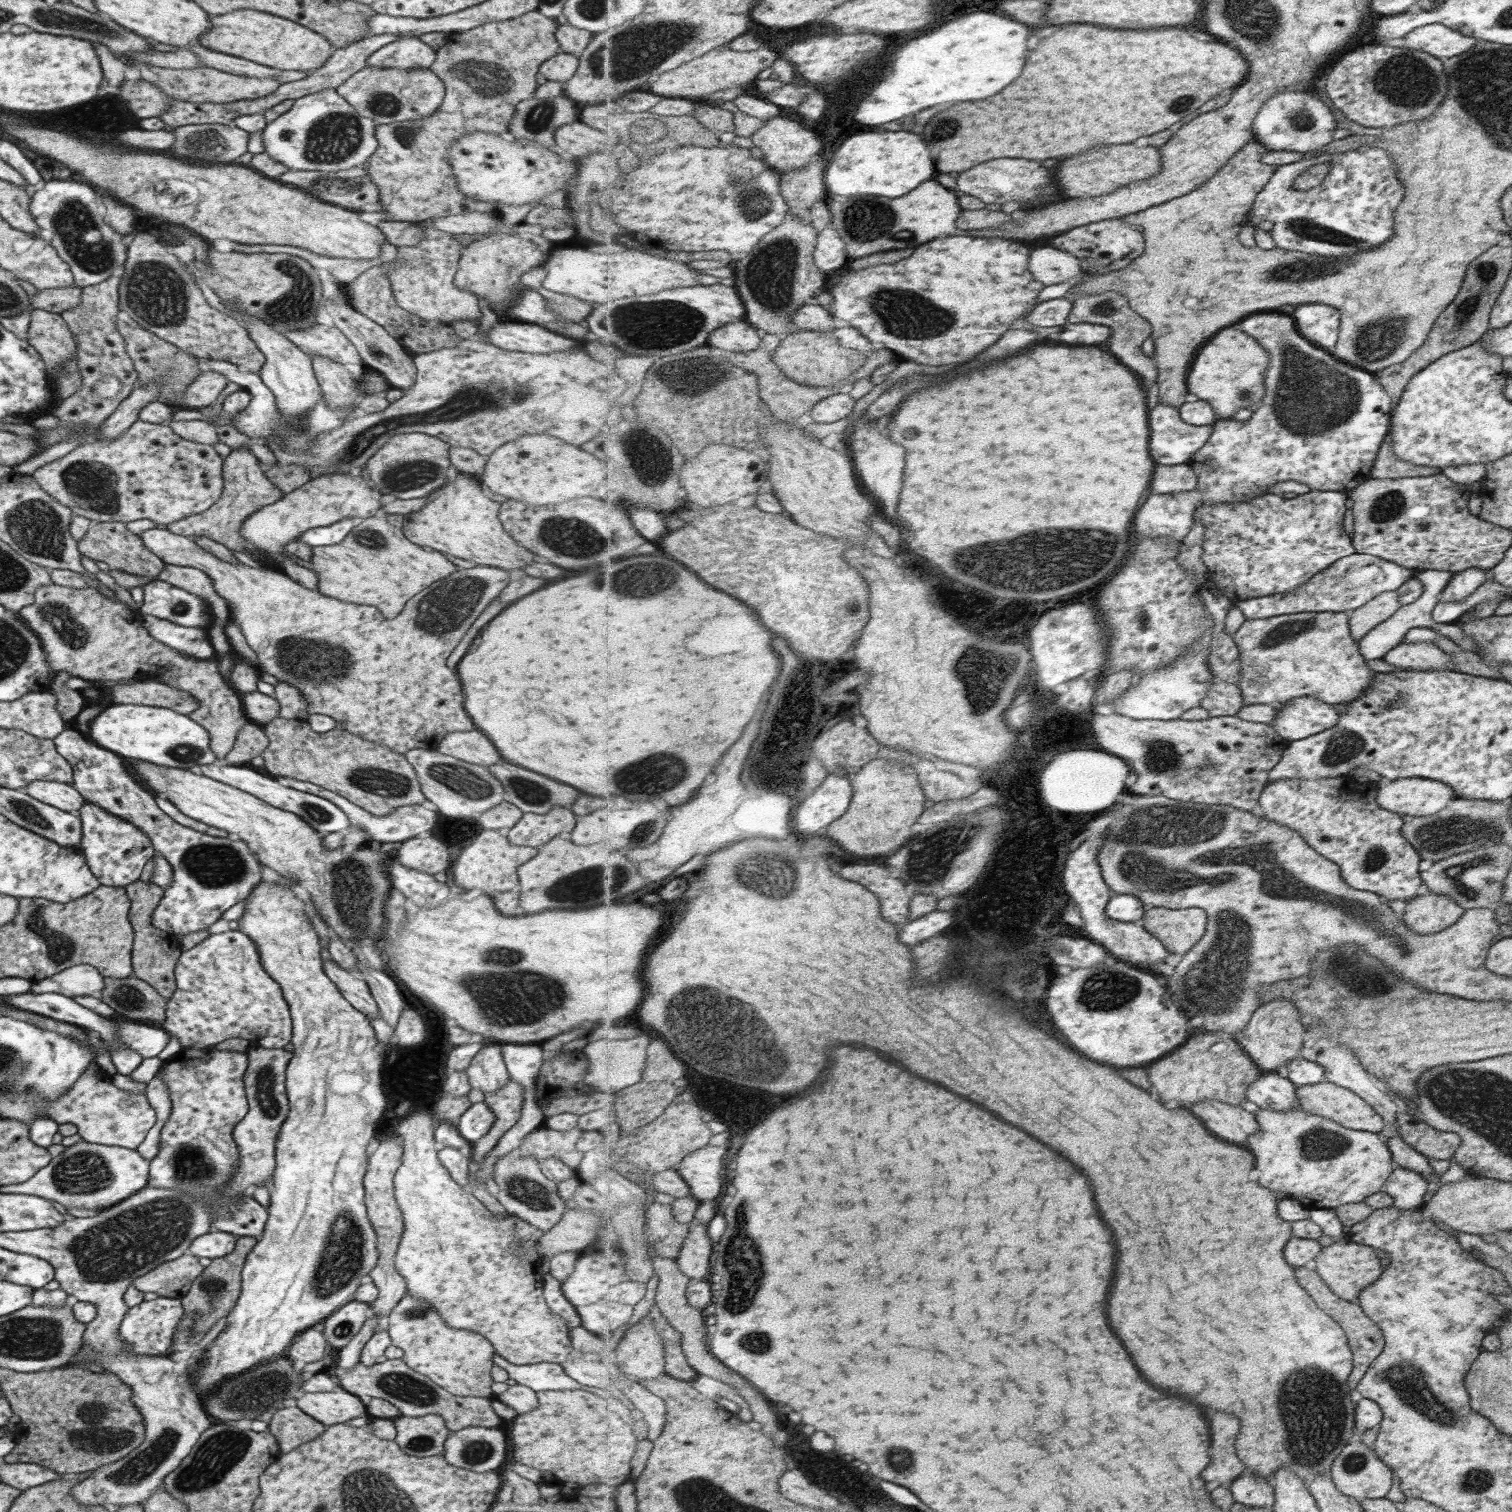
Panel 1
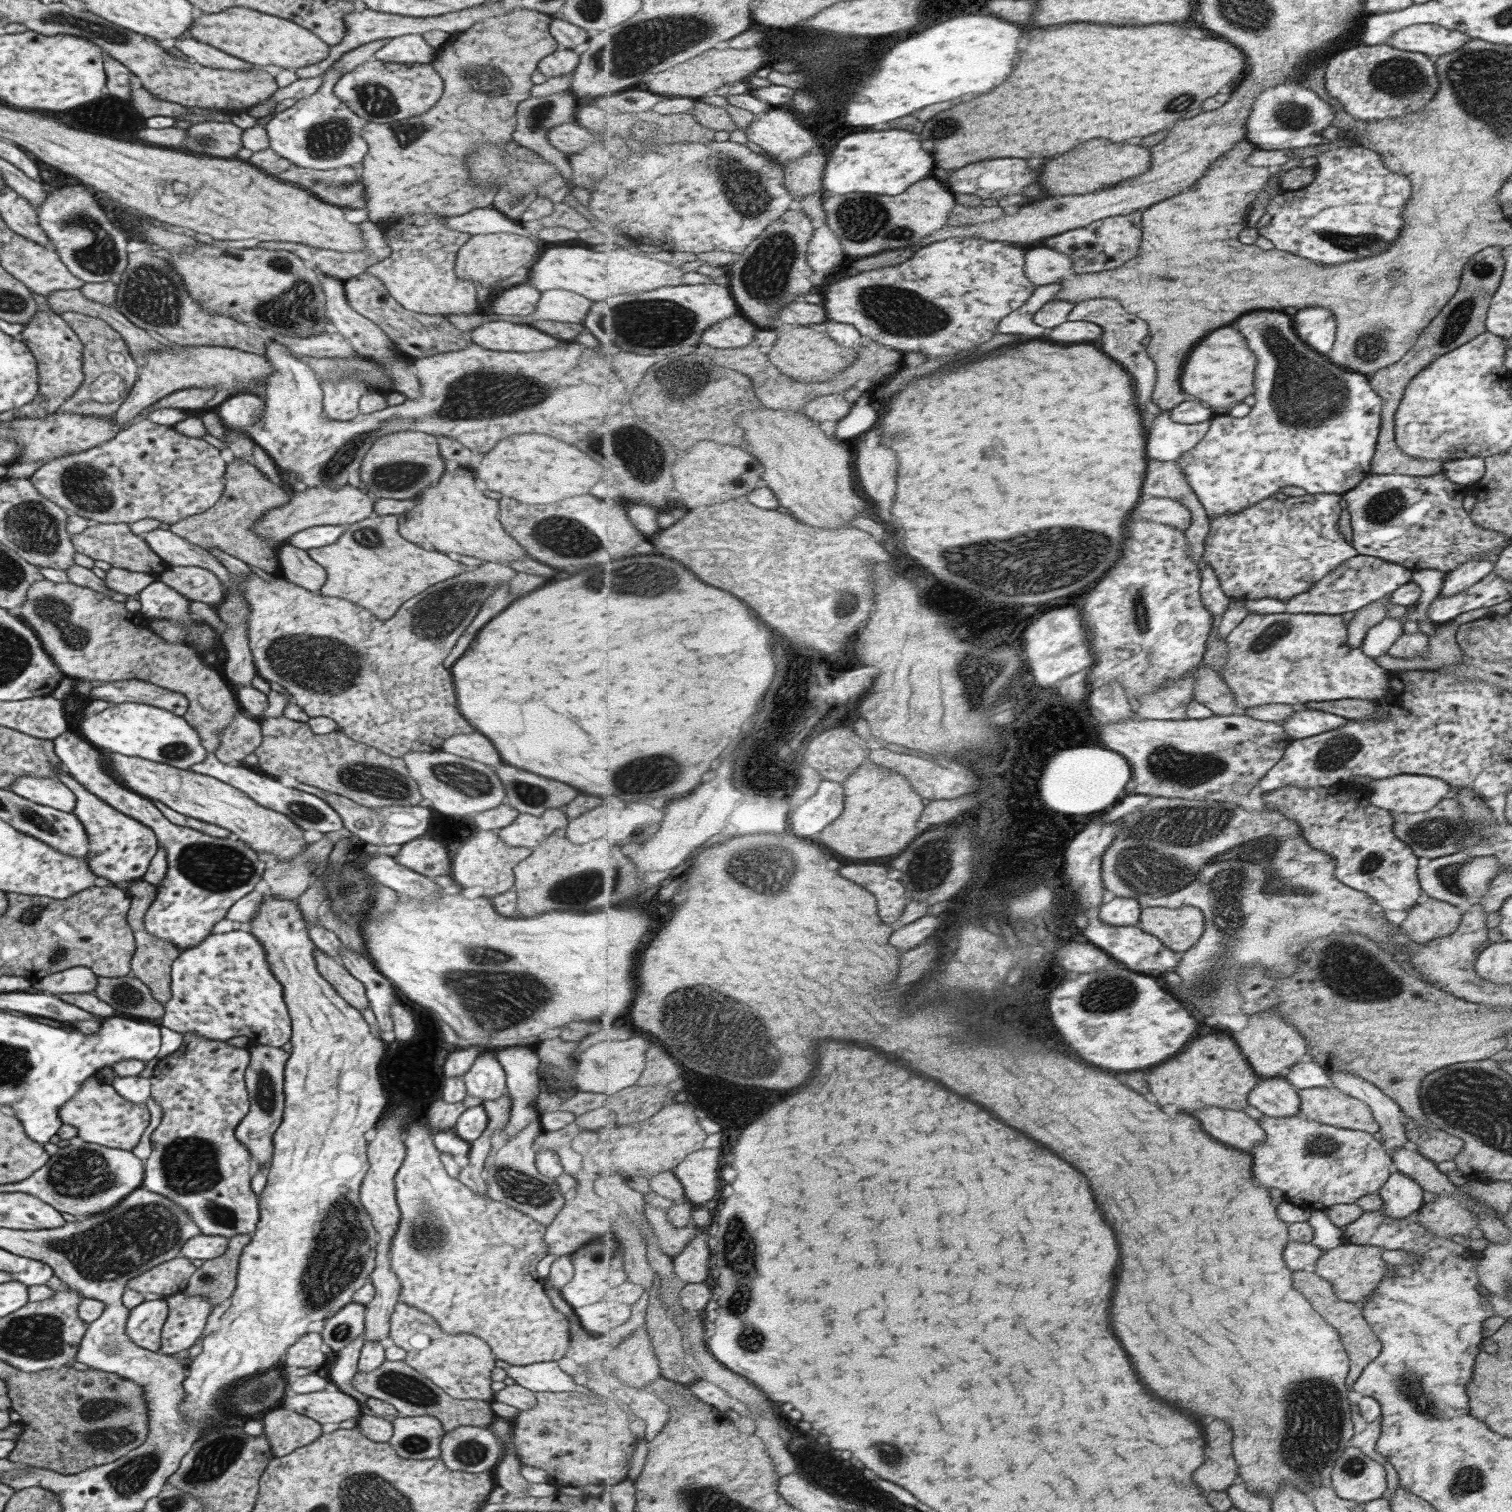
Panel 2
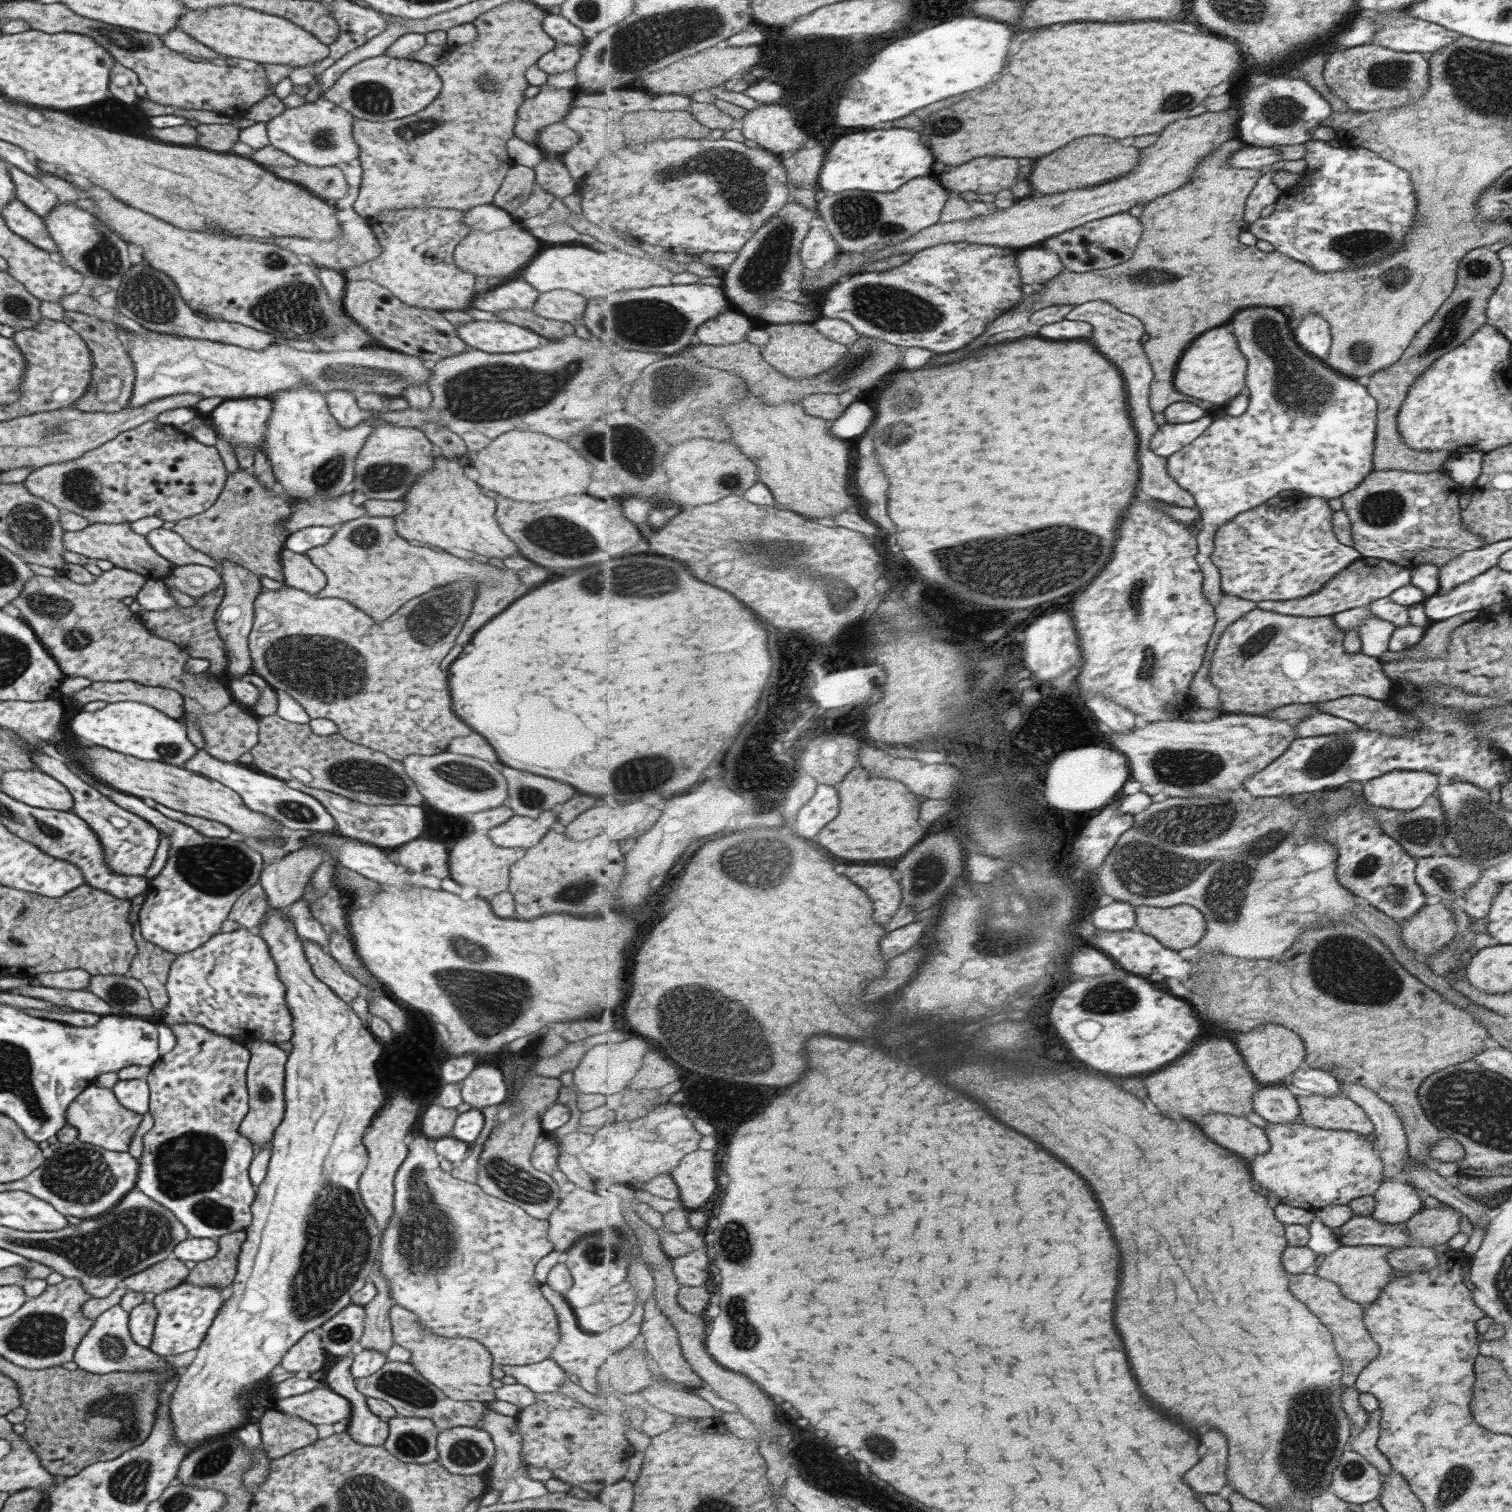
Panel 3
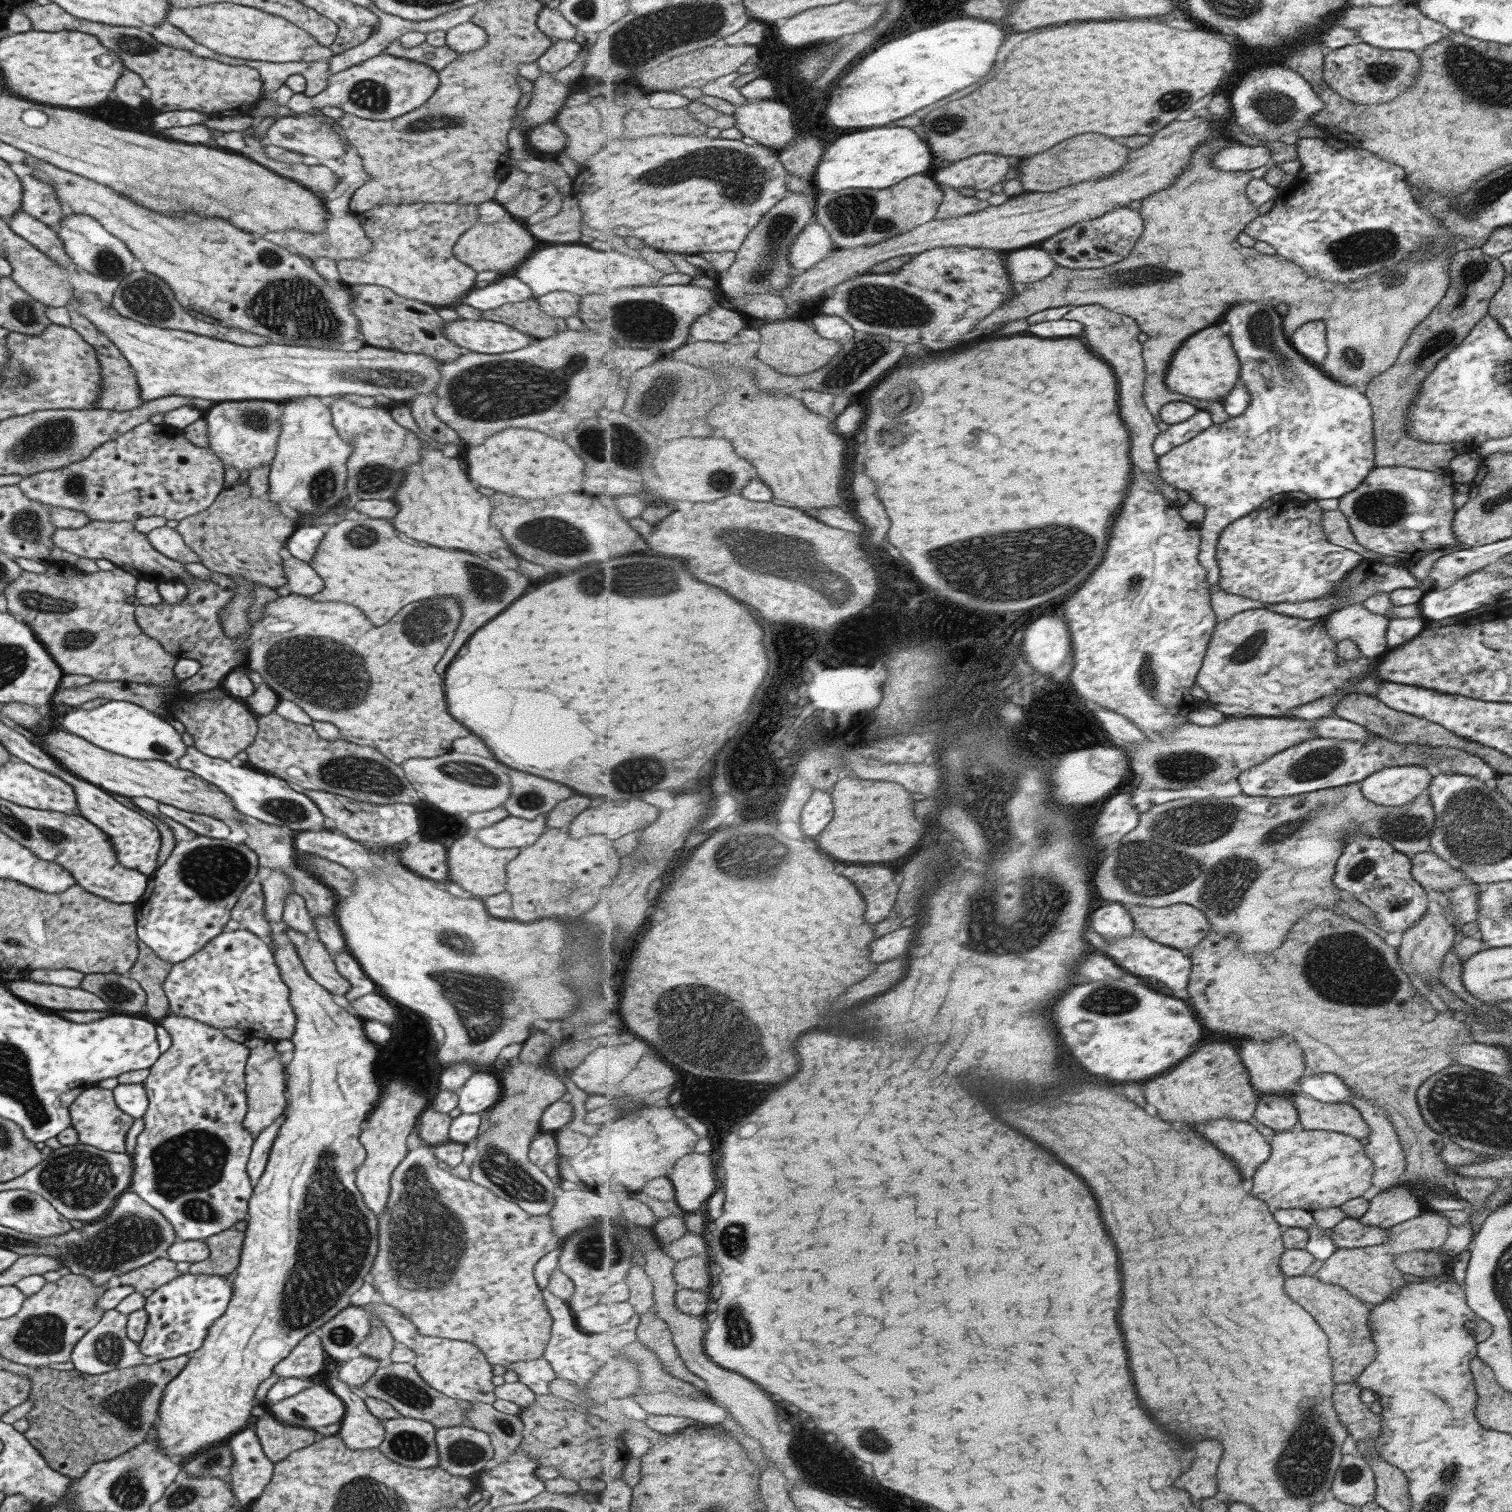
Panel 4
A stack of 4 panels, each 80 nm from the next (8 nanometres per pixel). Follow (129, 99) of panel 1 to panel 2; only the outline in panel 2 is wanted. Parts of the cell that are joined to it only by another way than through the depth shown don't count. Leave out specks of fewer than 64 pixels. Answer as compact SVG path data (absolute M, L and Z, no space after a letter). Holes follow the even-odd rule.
M143 87L130 90L130 101L133 108L138 112L142 119L152 116L175 116L190 115L189 107L172 103L171 101L159 100Z

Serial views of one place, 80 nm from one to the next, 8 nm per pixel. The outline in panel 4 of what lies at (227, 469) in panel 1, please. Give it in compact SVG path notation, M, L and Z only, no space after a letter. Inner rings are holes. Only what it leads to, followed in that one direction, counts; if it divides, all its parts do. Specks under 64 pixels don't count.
M237 479L224 488L205 510L181 519L174 529L198 556L199 563L212 573L239 575L273 590L286 583L281 569L282 554L287 537L295 526L283 516L277 505L271 505L265 497L254 497L246 482Z

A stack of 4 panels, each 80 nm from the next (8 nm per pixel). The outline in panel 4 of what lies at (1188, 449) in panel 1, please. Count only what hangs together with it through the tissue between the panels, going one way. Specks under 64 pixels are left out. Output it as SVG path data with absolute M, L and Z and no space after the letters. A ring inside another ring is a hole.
M1198 409L1198 414L1179 424L1168 424L1165 431L1159 432L1159 436L1153 440L1153 452L1157 456L1164 455L1171 449L1193 440L1213 424L1209 412Z

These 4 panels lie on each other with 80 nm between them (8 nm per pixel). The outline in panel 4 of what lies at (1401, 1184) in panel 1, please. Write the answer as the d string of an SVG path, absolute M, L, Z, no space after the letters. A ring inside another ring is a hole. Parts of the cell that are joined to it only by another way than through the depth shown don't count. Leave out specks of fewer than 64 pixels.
M1405 1185L1380 1190L1369 1198L1367 1212L1359 1218L1359 1222L1365 1226L1383 1229L1406 1223L1406 1220L1421 1214L1417 1195Z

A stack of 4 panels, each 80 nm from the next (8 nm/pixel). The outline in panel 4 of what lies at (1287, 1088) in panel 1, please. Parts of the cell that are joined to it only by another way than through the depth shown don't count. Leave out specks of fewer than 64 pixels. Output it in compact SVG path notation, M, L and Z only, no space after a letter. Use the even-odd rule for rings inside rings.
M1260 1095L1255 1118L1273 1132L1298 1126L1298 1114L1292 1100L1285 1095Z

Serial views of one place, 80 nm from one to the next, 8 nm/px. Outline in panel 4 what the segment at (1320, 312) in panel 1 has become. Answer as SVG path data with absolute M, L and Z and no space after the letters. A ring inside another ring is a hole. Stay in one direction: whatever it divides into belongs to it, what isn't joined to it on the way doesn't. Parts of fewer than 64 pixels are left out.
M1312 320L1300 324L1292 333L1291 340L1296 351L1303 352L1303 356L1311 363L1319 366L1325 360L1326 328L1322 320Z

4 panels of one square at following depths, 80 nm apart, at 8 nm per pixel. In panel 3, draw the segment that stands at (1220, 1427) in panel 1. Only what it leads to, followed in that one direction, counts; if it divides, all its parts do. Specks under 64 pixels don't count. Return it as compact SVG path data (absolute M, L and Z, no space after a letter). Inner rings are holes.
M1211 1428L1203 1436L1203 1444L1199 1454L1203 1456L1201 1464L1193 1466L1185 1480L1193 1486L1196 1493L1217 1494L1221 1488L1225 1488L1227 1480L1227 1466L1229 1466L1229 1446L1227 1436L1219 1432L1217 1428Z

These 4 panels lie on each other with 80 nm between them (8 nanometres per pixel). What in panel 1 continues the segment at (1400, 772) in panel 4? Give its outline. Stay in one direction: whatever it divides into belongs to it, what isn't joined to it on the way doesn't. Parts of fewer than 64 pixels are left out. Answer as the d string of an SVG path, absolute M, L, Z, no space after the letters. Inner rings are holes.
M1399 778L1377 782L1375 800L1389 812L1407 816L1431 816L1454 797L1449 785L1427 778Z

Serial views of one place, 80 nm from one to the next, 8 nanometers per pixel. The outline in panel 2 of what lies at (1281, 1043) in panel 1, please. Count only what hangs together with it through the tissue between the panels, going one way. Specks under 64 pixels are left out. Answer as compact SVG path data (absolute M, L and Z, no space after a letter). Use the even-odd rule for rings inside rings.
M1267 1010L1261 1014L1253 1014L1247 1028L1233 1034L1239 1048L1243 1049L1243 1054L1263 1079L1279 1077L1279 1072L1283 1068L1293 1067L1295 1062L1305 1054L1305 1042L1301 1038L1301 1033L1283 1020L1283 1016L1279 1016L1277 1012Z

